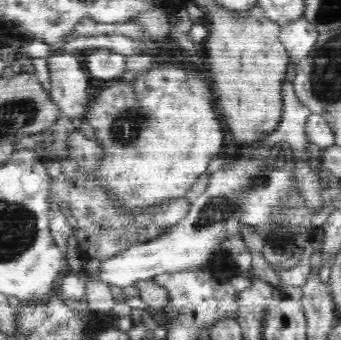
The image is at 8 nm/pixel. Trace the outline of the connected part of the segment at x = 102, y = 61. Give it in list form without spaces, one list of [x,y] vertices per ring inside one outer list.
[[[94,50],[86,58],[87,72],[94,79],[117,79],[127,71],[127,58],[110,50]]]

